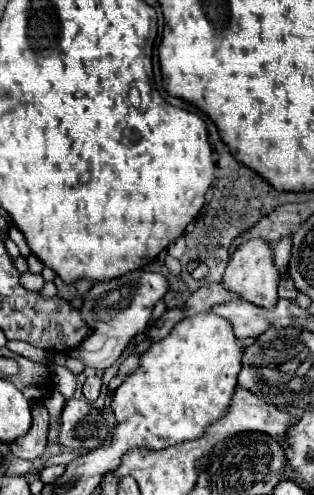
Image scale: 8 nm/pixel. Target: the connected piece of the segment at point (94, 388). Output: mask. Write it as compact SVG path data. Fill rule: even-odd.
M98 376L86 378L86 382L84 382L84 386L82 386L82 394L86 396L86 400L90 400L90 402L96 400L98 394L100 394L100 386L102 386L102 382L100 382Z

